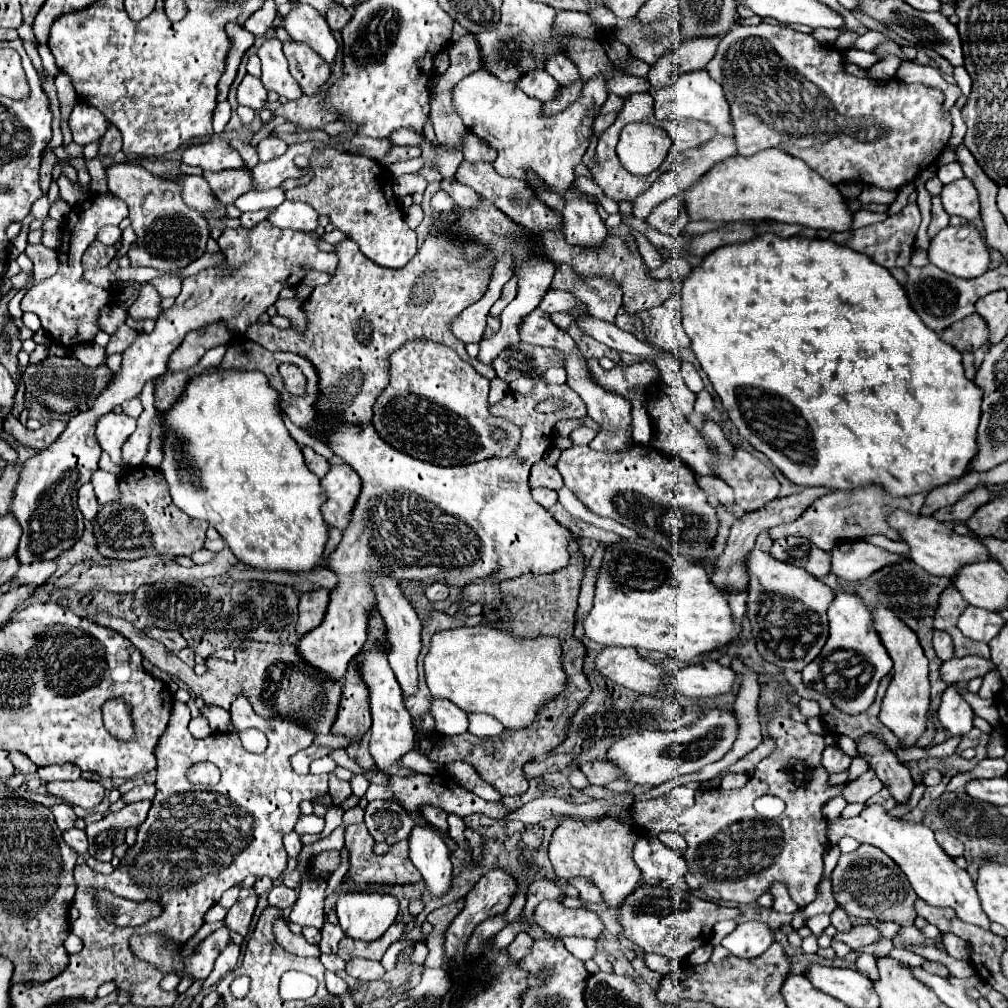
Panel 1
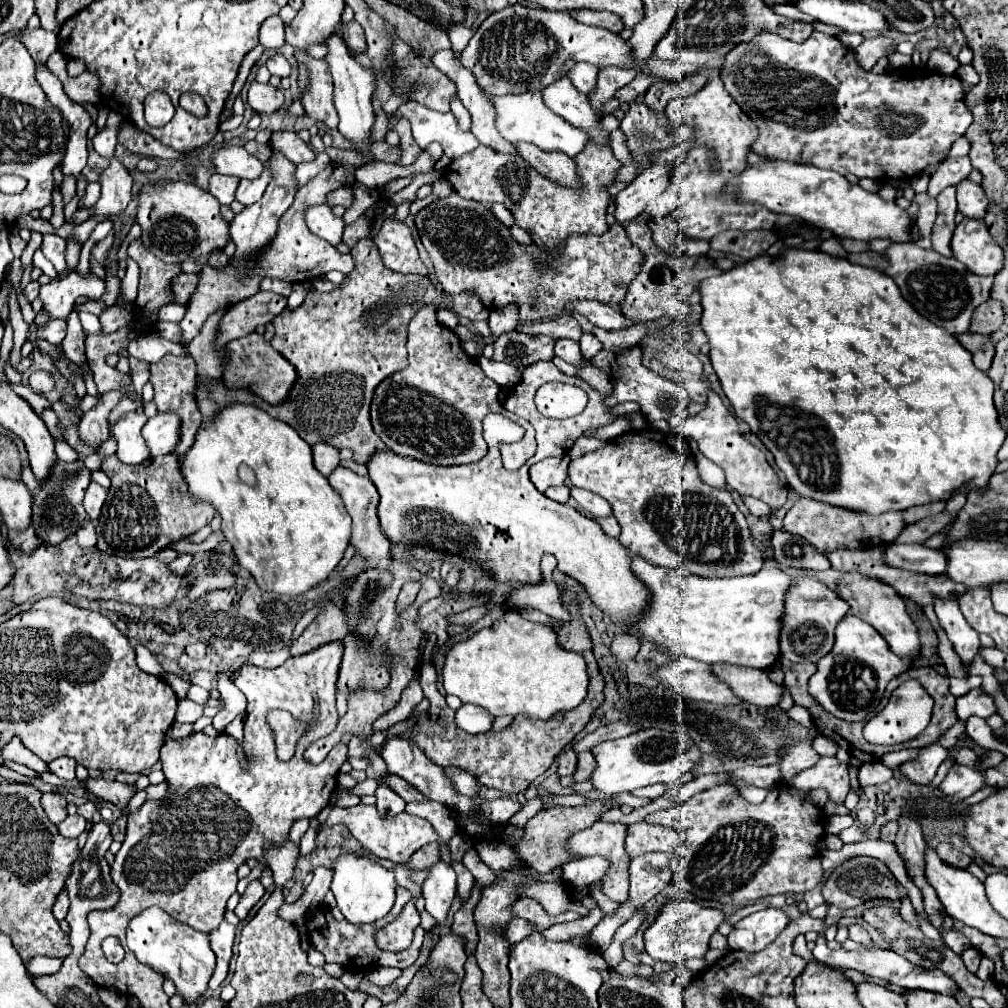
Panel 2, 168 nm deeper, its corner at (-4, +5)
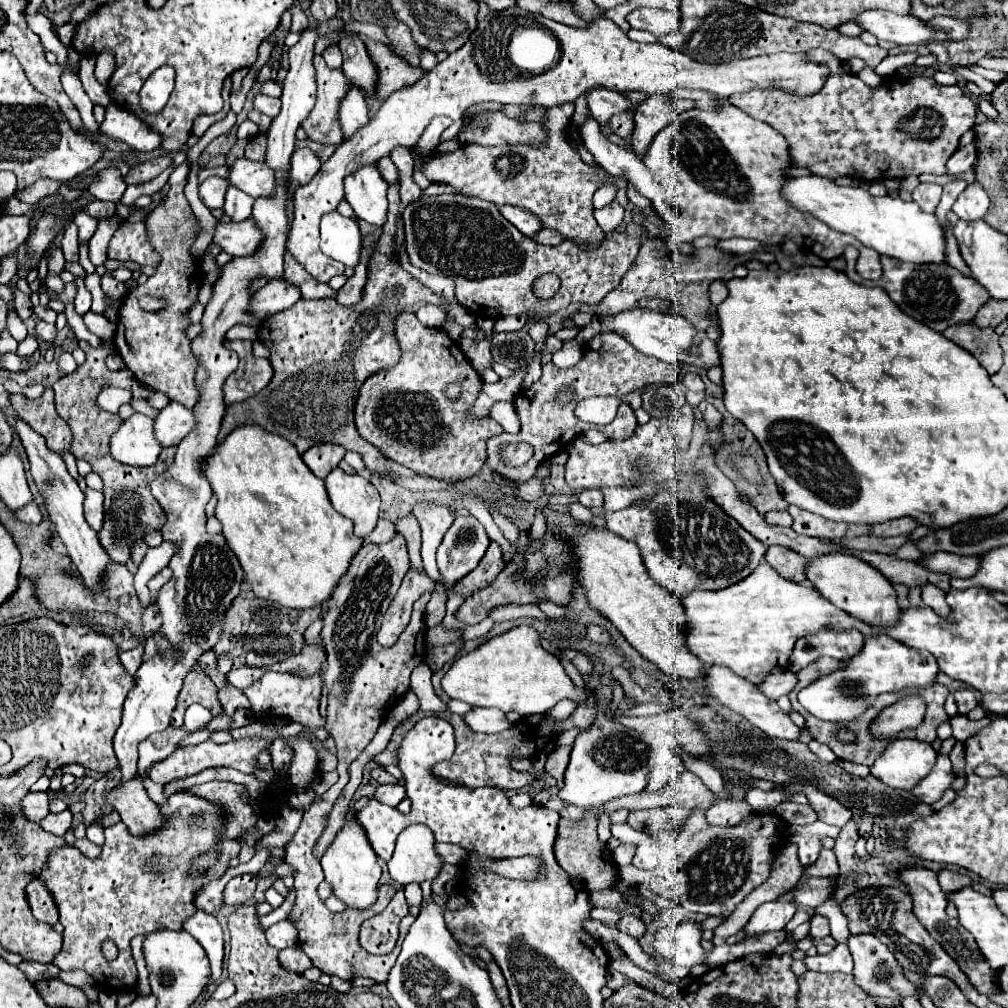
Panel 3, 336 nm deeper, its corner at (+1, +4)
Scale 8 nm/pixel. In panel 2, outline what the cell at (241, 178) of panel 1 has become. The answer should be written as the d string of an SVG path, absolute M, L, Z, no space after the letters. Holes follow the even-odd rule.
M213 173L211 179L209 179L209 193L211 193L219 203L229 205L231 201L235 201L237 185L239 185L239 179L237 179L237 177Z

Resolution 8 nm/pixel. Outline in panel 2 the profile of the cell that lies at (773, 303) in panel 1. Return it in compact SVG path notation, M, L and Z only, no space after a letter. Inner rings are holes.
M787 249L781 257L759 255L745 263L735 263L733 269L701 281L699 293L703 307L701 329L709 339L709 359L721 381L723 393L729 399L735 415L745 421L773 453L777 467L785 473L789 485L797 493L829 505L877 515L891 509L903 511L913 505L923 505L939 499L947 501L951 493L959 489L983 489L987 485L997 465L997 451L1005 441L1005 429L1001 429L997 423L997 411L993 405L993 381L987 377L987 373L979 371L973 365L971 353L959 345L957 337L921 317L901 297L897 283L891 277L885 277L885 273L855 265L845 257L833 257L823 251Z

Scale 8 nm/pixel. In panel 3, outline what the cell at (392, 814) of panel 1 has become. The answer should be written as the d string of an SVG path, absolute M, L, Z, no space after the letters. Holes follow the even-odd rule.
M384 784L376 788L374 798L386 806L398 806L406 798L406 790L402 784Z

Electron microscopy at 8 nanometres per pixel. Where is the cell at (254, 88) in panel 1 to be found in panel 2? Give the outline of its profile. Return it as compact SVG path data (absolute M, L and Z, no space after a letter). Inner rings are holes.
M253 81L247 91L247 103L257 113L273 113L273 111L281 109L281 105L283 105L283 91L273 85Z

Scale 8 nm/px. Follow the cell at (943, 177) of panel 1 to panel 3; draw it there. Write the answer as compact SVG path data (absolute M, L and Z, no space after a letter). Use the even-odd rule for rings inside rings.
M972 142L972 144L968 144L968 146L958 148L958 150L956 150L956 154L948 160L946 168L948 168L948 174L958 176L958 174L962 174L962 172L970 170L974 162L976 162L976 144Z

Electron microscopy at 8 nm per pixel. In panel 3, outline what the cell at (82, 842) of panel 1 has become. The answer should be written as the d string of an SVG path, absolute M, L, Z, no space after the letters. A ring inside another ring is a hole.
M64 810L60 814L48 814L44 820L40 820L40 826L56 836L64 836L72 828L72 812Z

